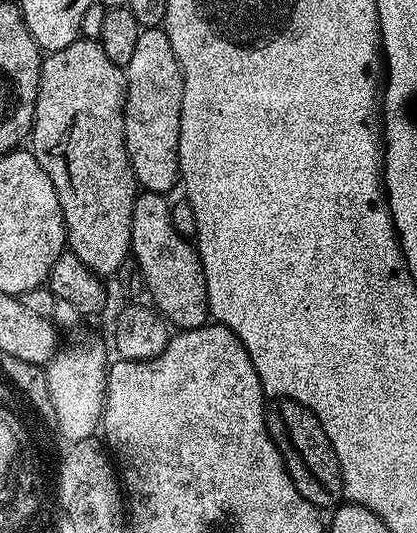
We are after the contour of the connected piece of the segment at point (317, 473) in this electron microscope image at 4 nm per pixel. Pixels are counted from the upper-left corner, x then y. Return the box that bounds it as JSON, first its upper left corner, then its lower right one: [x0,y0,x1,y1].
[266,397,343,511]

